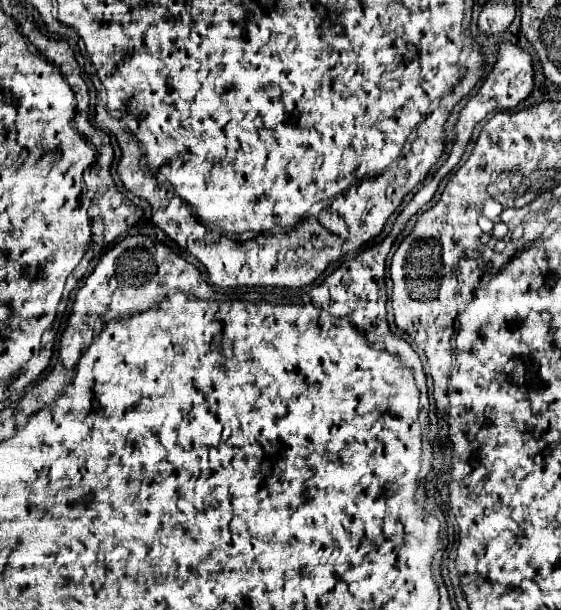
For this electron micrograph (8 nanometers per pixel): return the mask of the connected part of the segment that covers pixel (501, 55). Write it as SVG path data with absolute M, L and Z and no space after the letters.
M502 42L498 48L498 62L494 64L494 68L488 74L488 78L484 80L484 84L476 90L476 94L466 102L466 106L460 112L460 120L456 124L456 144L450 152L450 158L456 158L456 164L459 164L464 150L472 138L474 126L480 120L484 120L490 112L496 112L496 108L498 108L498 112L516 108L520 102L524 102L532 94L532 88L534 88L534 60L532 60L532 56L526 50L512 46L510 42Z

